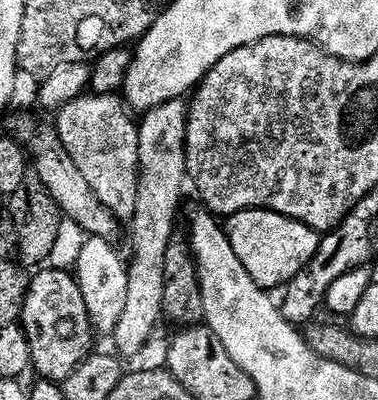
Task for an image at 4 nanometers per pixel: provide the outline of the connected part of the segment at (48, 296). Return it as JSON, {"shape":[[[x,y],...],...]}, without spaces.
{"shape":[[[45,269],[32,275],[19,322],[29,341],[32,369],[42,379],[62,384],[94,353],[95,331],[77,278],[70,271]]]}

